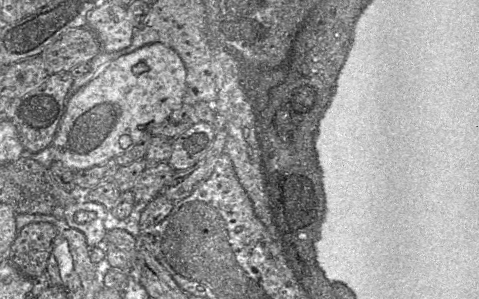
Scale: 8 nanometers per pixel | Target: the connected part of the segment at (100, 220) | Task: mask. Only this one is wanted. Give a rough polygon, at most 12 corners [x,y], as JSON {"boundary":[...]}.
{"boundary":[[79,198],[62,224],[103,246],[111,222],[102,204]]}

